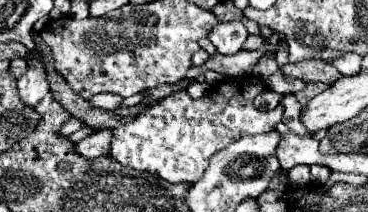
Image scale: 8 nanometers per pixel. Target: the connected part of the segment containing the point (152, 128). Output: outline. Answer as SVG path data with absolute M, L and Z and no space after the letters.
M224 78L200 100L194 100L186 90L166 96L140 112L132 122L112 128L110 156L124 166L156 174L172 184L196 182L202 178L202 172L214 152L226 148L242 136L272 132L276 124L282 122L282 104L270 112L254 108L254 84L256 82L250 78Z

